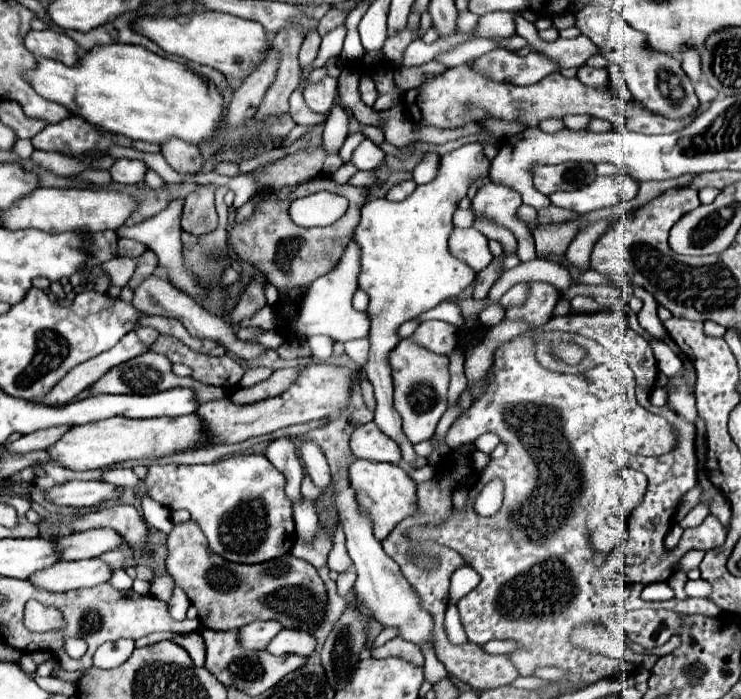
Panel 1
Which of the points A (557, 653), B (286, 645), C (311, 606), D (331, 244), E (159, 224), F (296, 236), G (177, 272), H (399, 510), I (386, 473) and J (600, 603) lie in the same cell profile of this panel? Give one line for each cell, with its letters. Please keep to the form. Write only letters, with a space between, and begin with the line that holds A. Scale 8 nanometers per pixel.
A J
B
C
D F
E G
H I

